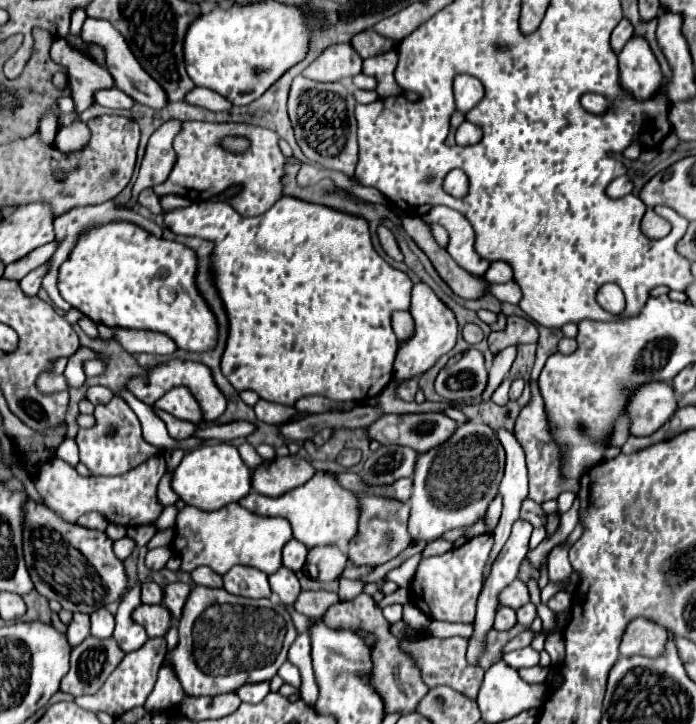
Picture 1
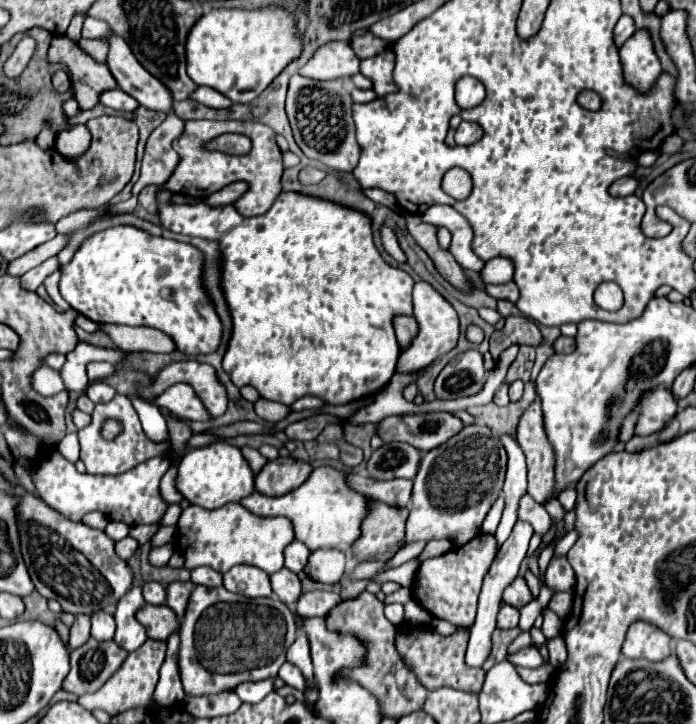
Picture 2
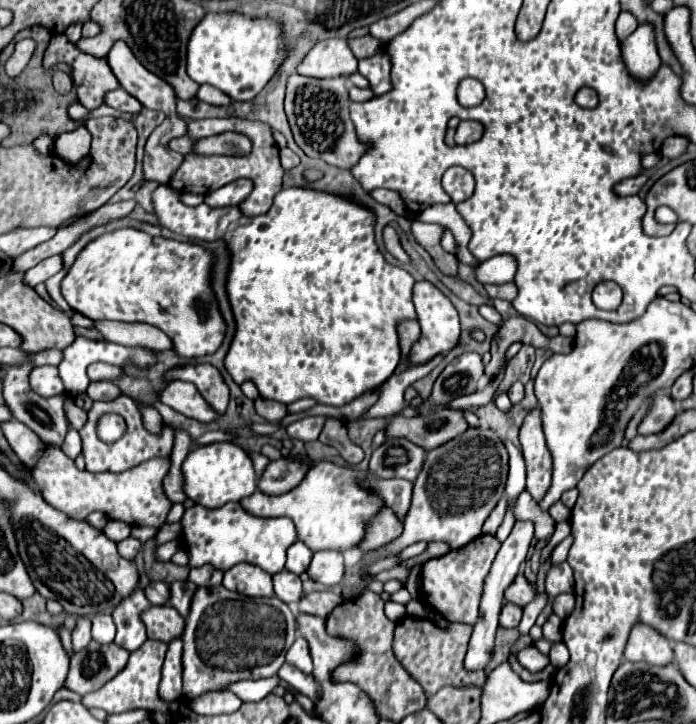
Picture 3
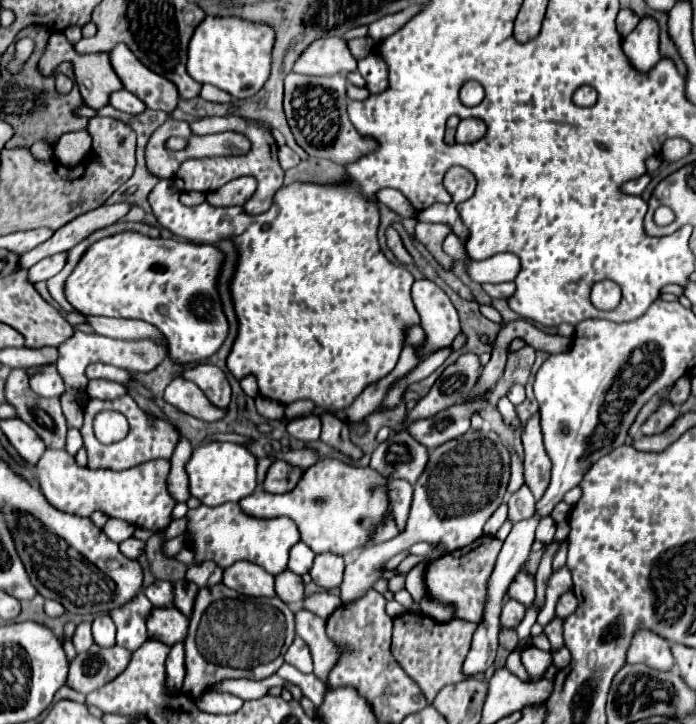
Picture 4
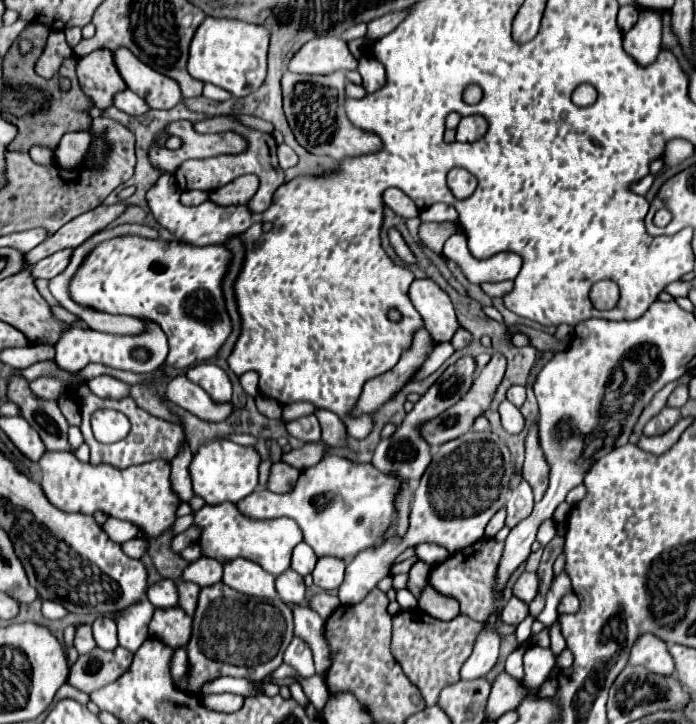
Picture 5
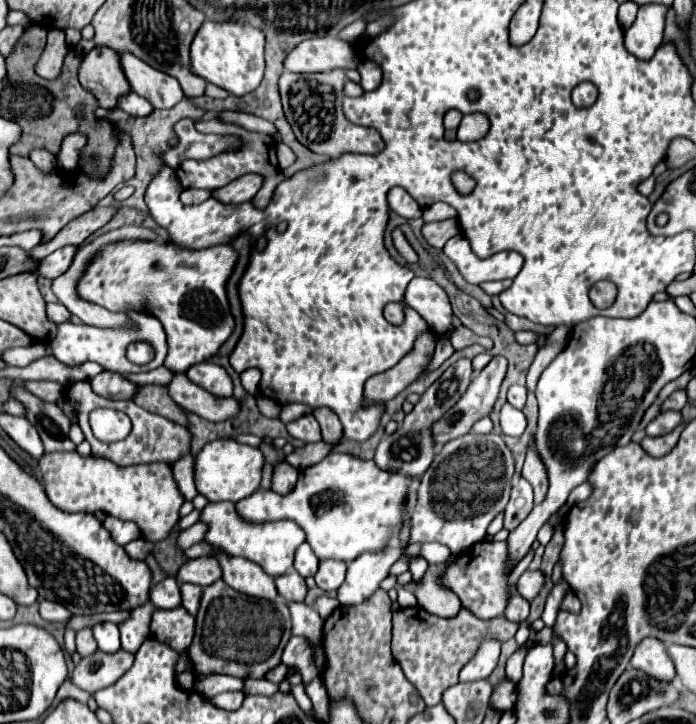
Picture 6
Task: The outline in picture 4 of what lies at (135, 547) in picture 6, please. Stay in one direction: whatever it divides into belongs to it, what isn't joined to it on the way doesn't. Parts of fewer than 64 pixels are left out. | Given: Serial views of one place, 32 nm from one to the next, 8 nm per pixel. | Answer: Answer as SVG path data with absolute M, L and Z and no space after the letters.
M130 538L130 540L124 540L118 544L120 546L120 552L132 560L136 560L144 548L144 542L142 540L136 540L136 538Z

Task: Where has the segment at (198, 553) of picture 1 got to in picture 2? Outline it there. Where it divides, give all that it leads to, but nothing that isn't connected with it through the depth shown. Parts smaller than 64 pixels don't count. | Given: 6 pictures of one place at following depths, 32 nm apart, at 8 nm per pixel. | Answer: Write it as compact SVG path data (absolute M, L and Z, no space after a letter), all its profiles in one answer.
M228 504L218 510L204 510L188 506L178 518L176 550L184 556L184 568L194 570L198 566L210 566L216 572L228 572L236 564L248 564L274 574L284 566L284 548L294 540L292 522L284 518L262 518L240 504Z

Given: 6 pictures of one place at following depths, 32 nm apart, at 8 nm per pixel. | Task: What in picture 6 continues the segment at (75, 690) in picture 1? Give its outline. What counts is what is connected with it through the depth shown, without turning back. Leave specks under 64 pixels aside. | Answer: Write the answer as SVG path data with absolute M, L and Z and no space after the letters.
M96 650L90 656L84 656L72 672L70 682L86 692L102 690L110 684L114 684L120 676L124 676L134 664L134 654L126 650L118 650L114 654L106 654L102 650Z

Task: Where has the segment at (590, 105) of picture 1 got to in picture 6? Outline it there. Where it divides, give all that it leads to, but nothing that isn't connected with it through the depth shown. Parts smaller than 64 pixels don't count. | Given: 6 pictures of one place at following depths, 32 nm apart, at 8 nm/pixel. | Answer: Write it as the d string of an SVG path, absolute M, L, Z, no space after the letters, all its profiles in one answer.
M582 82L572 90L572 102L576 106L588 106L592 104L598 97L598 90L594 84L590 82Z

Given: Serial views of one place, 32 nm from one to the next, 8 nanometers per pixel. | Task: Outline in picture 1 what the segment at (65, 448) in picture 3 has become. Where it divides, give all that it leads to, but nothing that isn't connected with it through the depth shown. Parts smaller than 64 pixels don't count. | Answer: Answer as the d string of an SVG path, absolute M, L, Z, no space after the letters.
M68 438L64 446L60 446L58 458L60 458L60 460L64 460L66 464L72 464L72 466L76 466L76 464L78 464L78 448L76 448L76 442L74 442L72 438Z

